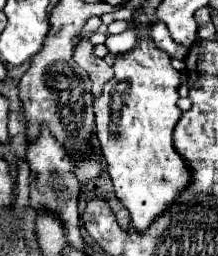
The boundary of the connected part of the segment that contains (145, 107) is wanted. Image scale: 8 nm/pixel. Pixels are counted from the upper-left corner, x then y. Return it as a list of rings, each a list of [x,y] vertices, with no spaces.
[[[139,16],[139,22],[141,22],[139,26],[137,24],[133,26],[141,34],[141,42],[133,50],[125,52],[121,58],[115,60],[113,80],[109,80],[103,86],[103,94],[95,98],[95,118],[97,118],[95,134],[101,144],[105,168],[115,186],[115,196],[129,210],[131,226],[137,232],[145,232],[159,216],[163,216],[179,200],[179,194],[183,194],[189,188],[193,172],[187,166],[185,158],[173,146],[173,128],[183,114],[181,108],[177,106],[177,100],[179,100],[177,88],[181,84],[179,72],[171,66],[171,56],[159,50],[147,38],[147,26],[145,26],[147,16]]]

